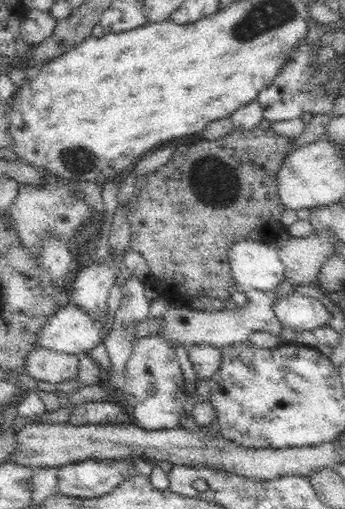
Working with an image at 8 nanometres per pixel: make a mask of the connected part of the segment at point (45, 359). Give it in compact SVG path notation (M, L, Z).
M35 346L25 362L24 379L30 382L63 382L77 376L79 356Z

